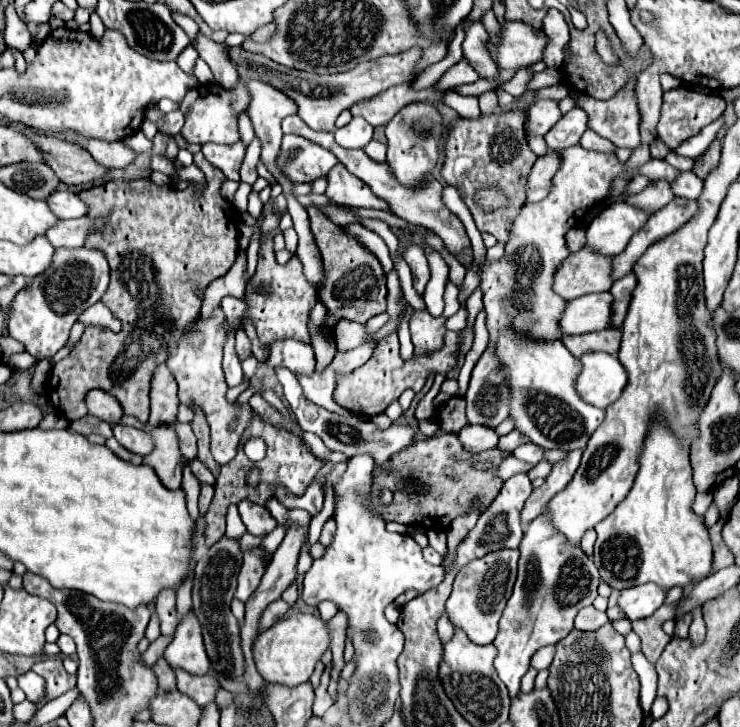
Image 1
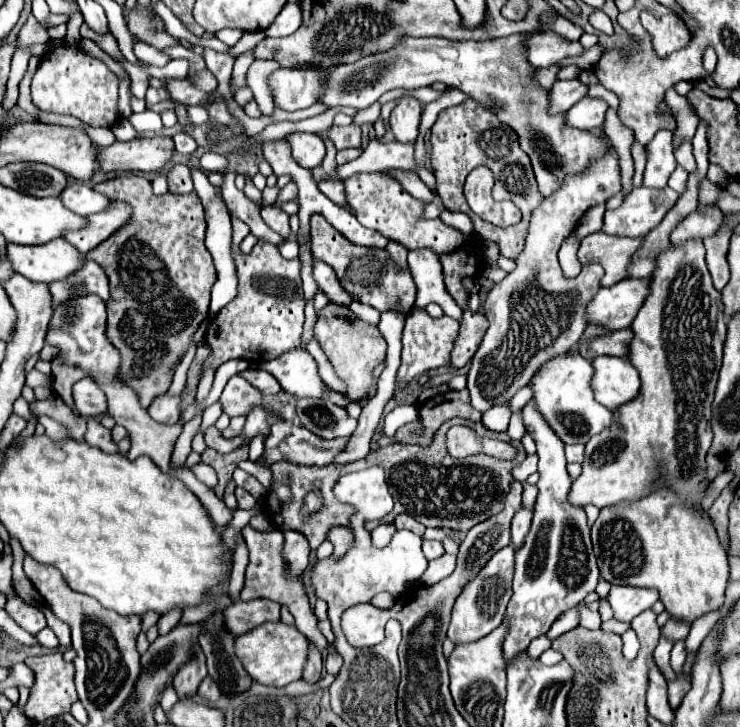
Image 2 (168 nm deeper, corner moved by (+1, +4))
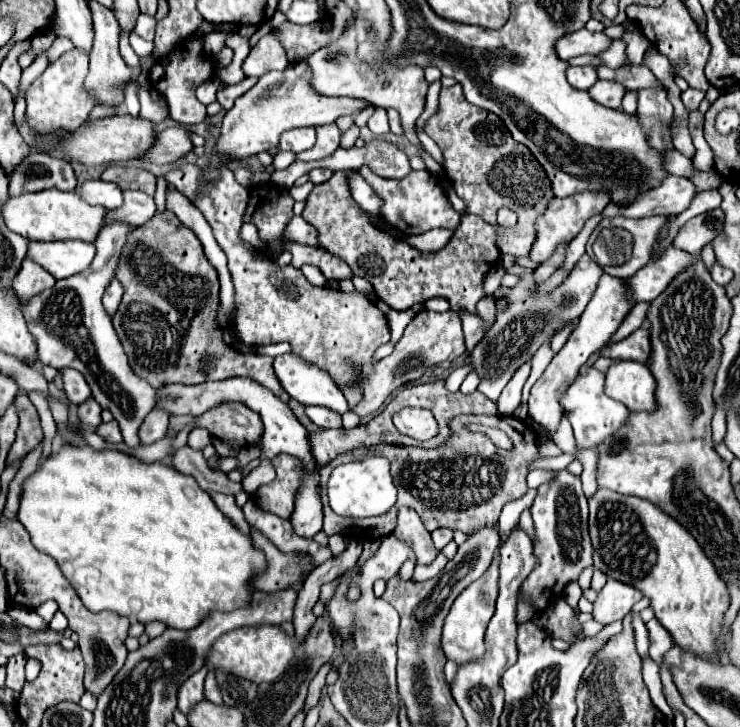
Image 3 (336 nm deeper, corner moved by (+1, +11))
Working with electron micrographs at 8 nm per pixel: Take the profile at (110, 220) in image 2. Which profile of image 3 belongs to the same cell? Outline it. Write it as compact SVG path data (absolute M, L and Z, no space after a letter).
M124 191L124 205L120 209L108 211L106 225L112 221L124 221L138 227L150 221L150 217L154 215L156 215L156 203L152 195L146 195L144 191Z

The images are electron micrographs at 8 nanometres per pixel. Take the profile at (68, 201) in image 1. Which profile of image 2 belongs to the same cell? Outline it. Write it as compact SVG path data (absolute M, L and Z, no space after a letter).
M84 182L66 186L64 194L60 194L60 200L68 210L72 210L80 216L90 216L90 214L102 212L110 204L110 200L106 196L94 192L92 186L84 184Z

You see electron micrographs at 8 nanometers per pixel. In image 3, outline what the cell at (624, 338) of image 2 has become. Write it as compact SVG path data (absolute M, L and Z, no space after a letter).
M636 329L626 339L604 347L602 355L610 359L628 359L646 365L650 363L650 333L646 329Z

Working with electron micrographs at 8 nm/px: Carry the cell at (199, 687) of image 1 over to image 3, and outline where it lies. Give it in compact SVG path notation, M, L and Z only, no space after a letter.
M212 671L206 675L204 695L206 695L208 701L212 701L212 703L216 703L216 705L222 705L222 695L220 695L220 689L218 689L218 685L216 685L216 677L214 677Z

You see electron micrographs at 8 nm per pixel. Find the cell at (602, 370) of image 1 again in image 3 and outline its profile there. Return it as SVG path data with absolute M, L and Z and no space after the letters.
M616 361L606 373L606 395L624 403L632 413L656 409L656 381L650 369L636 361Z

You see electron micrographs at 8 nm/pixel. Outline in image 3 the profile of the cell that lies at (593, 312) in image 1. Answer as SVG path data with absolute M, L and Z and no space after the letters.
M670 245L658 261L650 261L644 269L640 269L636 275L626 279L632 287L632 297L636 301L656 299L678 273L692 267L694 263L696 263L696 257L692 253L680 251Z

